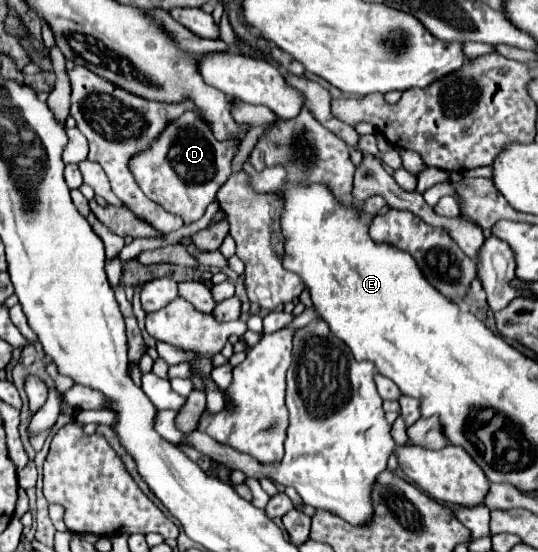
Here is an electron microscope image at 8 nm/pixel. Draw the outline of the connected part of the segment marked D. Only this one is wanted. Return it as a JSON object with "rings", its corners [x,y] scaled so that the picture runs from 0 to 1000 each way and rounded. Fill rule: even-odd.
{"rings":[[[346,201],[327,219],[312,223],[297,241],[297,252],[242,288],[242,310],[275,361],[305,375],[309,382],[338,393],[338,400],[368,400],[383,375],[401,361],[405,342],[428,321],[428,292],[442,277],[446,252],[405,255],[394,234],[368,201]]]}

